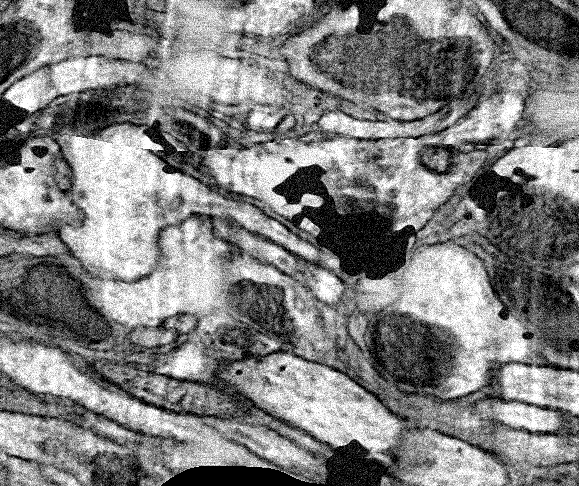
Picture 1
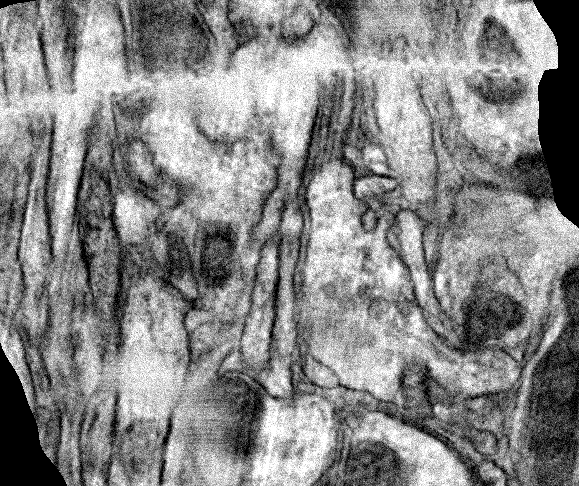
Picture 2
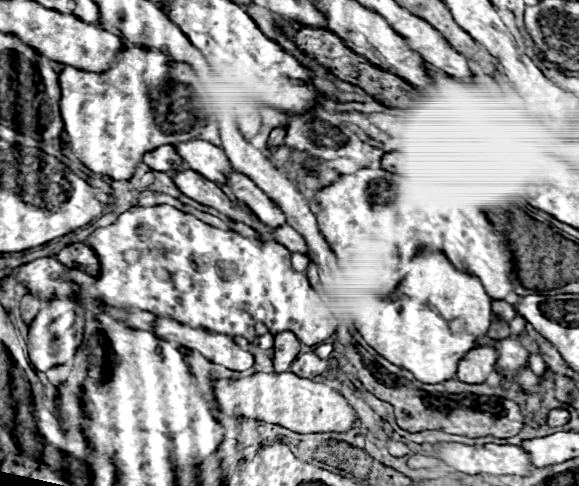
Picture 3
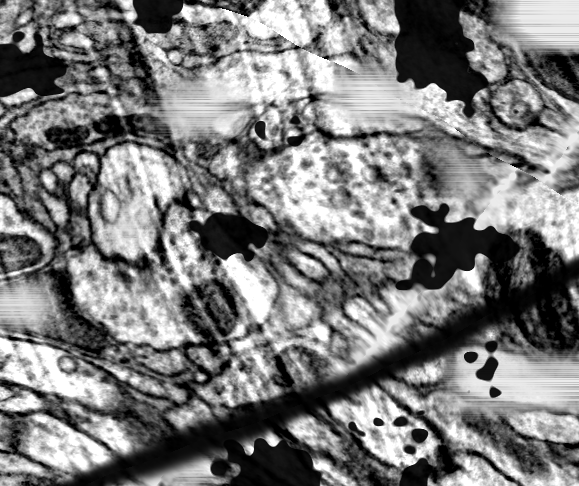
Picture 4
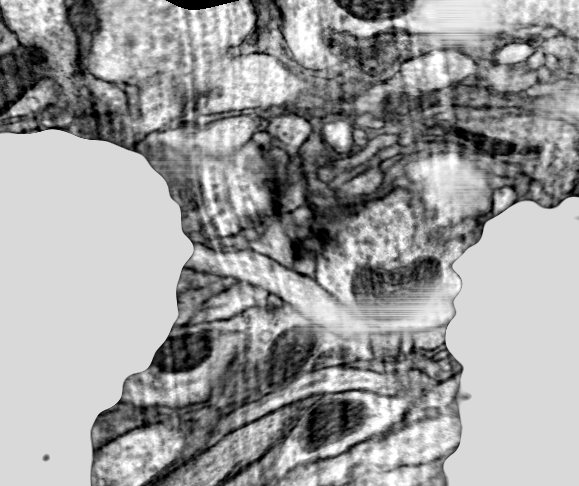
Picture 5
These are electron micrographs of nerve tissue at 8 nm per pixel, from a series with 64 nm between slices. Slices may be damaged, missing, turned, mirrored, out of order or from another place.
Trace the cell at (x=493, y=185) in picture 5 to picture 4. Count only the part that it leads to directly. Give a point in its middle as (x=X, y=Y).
(x=64, y=172)

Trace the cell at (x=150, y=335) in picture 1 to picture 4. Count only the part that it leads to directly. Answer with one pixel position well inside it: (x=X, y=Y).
(x=166, y=363)

